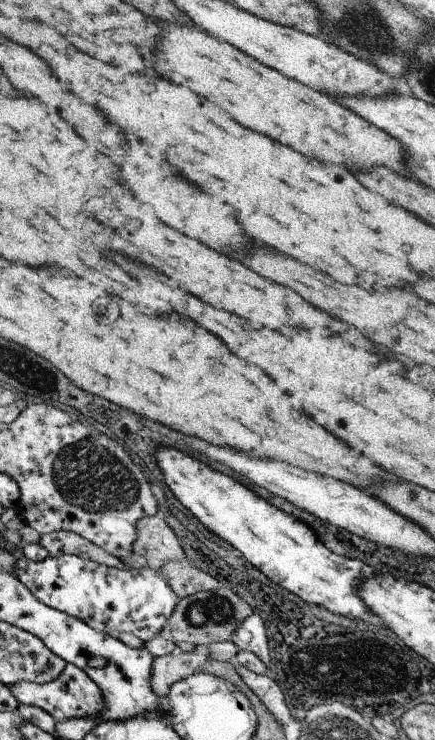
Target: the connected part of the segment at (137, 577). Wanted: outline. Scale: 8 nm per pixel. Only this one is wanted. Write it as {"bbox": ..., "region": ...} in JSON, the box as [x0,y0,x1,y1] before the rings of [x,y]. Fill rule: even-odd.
{"bbox":[12,554,180,643],"region":[[[68,554],[47,556],[40,561],[21,556],[13,562],[12,575],[45,606],[73,616],[97,632],[111,637],[119,632],[130,632],[143,643],[157,636],[180,599],[167,586],[154,563],[145,568],[125,570]]]}

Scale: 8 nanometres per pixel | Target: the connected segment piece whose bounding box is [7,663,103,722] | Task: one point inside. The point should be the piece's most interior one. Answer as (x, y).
(72, 694)

